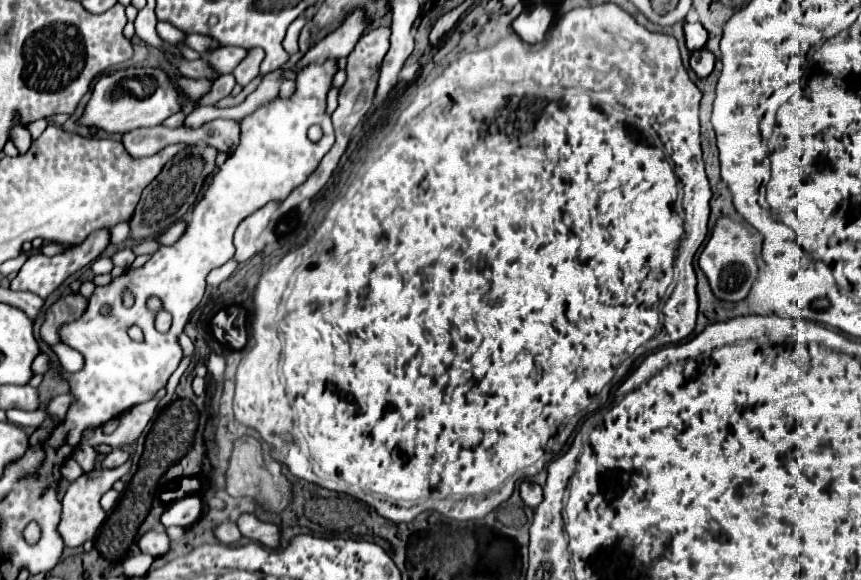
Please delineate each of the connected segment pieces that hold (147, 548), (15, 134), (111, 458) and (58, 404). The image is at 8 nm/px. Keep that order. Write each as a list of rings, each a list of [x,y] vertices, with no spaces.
[[[150,530],[138,540],[138,546],[144,554],[150,554],[150,556],[158,558],[158,556],[164,556],[170,550],[170,538],[168,538],[166,532]]]
[[[16,126],[16,128],[12,130],[12,134],[10,134],[10,140],[16,144],[16,148],[20,150],[20,154],[24,154],[24,152],[30,148],[32,136],[30,136],[30,132],[28,132],[26,128],[22,128],[22,126]]]
[[[114,448],[114,450],[104,458],[102,466],[104,466],[104,468],[116,468],[116,466],[126,464],[130,458],[132,458],[130,452],[126,452],[126,450],[122,450],[122,448]]]
[[[62,394],[62,396],[56,396],[50,404],[48,404],[48,412],[56,414],[56,416],[64,416],[66,410],[74,404],[74,396],[72,394]]]

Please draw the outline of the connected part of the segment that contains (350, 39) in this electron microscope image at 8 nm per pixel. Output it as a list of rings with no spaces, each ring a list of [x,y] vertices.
[[[362,10],[348,14],[348,18],[342,22],[342,26],[338,30],[334,30],[332,34],[328,34],[326,38],[322,38],[316,46],[312,46],[302,56],[302,60],[298,60],[290,68],[290,72],[300,72],[310,62],[326,62],[328,58],[346,58],[350,54],[350,50],[356,46],[356,42],[360,40],[364,28],[366,28],[366,16]]]

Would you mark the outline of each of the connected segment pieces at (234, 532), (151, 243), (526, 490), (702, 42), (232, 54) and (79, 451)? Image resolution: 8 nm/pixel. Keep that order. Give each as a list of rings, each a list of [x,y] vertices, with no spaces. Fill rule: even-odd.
[[[224,522],[220,524],[216,530],[214,530],[214,536],[222,542],[222,544],[236,544],[242,540],[242,534],[240,530],[236,528],[234,522]]]
[[[148,238],[148,240],[142,240],[142,242],[134,242],[134,246],[132,246],[132,250],[134,250],[134,254],[154,254],[156,250],[160,248],[160,244],[156,242],[156,240],[152,240],[152,238]]]
[[[526,480],[526,482],[520,484],[520,496],[522,496],[524,504],[536,508],[536,506],[542,502],[542,498],[544,498],[544,496],[542,496],[542,486],[538,486],[536,482]]]
[[[688,22],[684,26],[684,32],[686,32],[686,48],[690,52],[696,52],[696,50],[700,50],[700,48],[706,46],[708,32],[700,26],[700,22]]]
[[[220,46],[216,52],[204,56],[218,72],[222,74],[230,74],[244,58],[248,56],[246,48],[238,48],[238,46]]]
[[[80,444],[80,446],[74,450],[72,458],[82,466],[84,472],[92,472],[92,470],[94,470],[94,464],[96,464],[96,452],[94,452],[92,446]]]

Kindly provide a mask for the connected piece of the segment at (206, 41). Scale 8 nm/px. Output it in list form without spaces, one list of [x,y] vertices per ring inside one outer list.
[[[188,34],[188,38],[184,40],[184,44],[182,44],[182,46],[192,48],[192,50],[196,50],[196,52],[204,54],[204,50],[206,50],[206,48],[210,48],[210,46],[214,46],[214,44],[216,44],[216,42],[214,42],[212,38],[206,38],[206,36],[200,36],[200,34]]]

